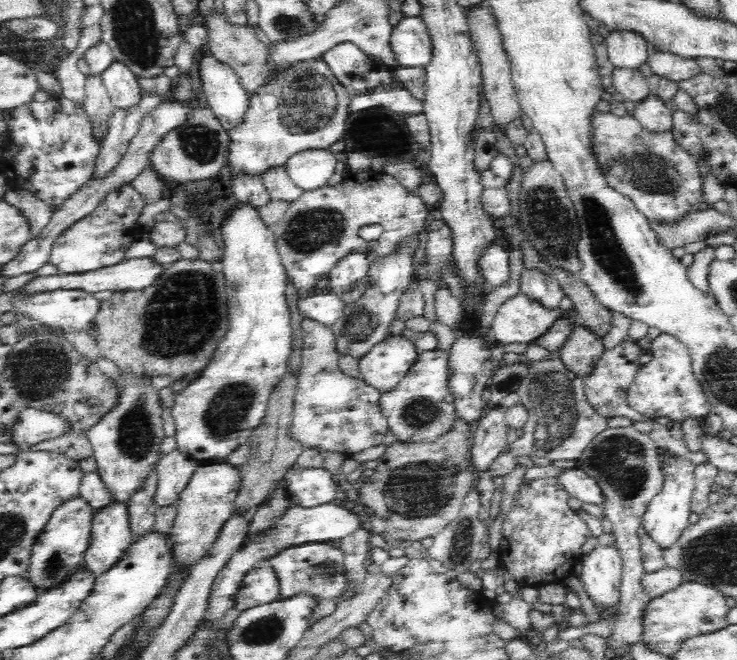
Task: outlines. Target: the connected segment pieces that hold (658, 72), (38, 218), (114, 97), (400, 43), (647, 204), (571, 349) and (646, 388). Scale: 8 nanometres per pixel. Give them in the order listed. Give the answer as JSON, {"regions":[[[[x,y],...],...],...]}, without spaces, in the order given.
{"regions":[[[[656,51],[655,54],[647,56],[646,62],[654,75],[664,77],[677,83],[701,71],[696,63],[696,59],[682,58],[671,52]]],[[[10,188],[3,198],[25,212],[25,215],[31,220],[33,236],[38,236],[40,230],[52,220],[54,211],[58,208],[58,206],[44,203],[28,190]]],[[[115,60],[100,77],[110,95],[112,105],[117,109],[132,112],[143,101],[143,94],[146,92],[126,65]]],[[[405,16],[394,27],[391,45],[402,67],[426,70],[434,54],[432,39],[421,16]]],[[[595,112],[590,116],[591,128],[588,129],[588,148],[591,148],[592,160],[595,160],[595,171],[605,176],[606,185],[626,196],[641,215],[650,220],[672,220],[682,214],[698,211],[702,207],[701,195],[704,181],[696,174],[694,160],[675,144],[672,135],[652,136],[631,115],[615,116],[609,112]]],[[[579,322],[572,326],[559,351],[566,368],[581,377],[590,372],[603,349],[602,336],[598,336],[588,324]]],[[[661,333],[654,338],[651,345],[653,359],[643,365],[638,371],[629,390],[629,404],[634,411],[641,412],[650,418],[666,416],[673,422],[684,421],[687,417],[704,419],[708,412],[712,412],[711,405],[707,403],[702,387],[694,379],[691,367],[691,355],[686,345],[671,334]]]]}

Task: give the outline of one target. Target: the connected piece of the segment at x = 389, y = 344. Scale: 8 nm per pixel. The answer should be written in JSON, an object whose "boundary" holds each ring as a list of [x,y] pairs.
{"boundary":[[[390,334],[359,358],[358,376],[381,393],[386,392],[408,372],[418,353],[410,340]]]}

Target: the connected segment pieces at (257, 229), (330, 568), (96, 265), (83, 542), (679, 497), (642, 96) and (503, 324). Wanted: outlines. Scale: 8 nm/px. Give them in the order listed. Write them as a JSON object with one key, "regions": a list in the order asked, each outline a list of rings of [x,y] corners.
{"regions":[[[[238,206],[225,218],[221,226],[225,240],[223,273],[229,304],[230,328],[221,340],[210,364],[192,383],[175,396],[171,406],[176,430],[176,448],[195,466],[217,466],[226,463],[233,451],[247,444],[249,436],[264,416],[270,394],[286,372],[292,352],[290,306],[286,301],[288,273],[278,251],[272,231],[260,221],[256,209]]],[[[331,542],[306,543],[299,547],[289,548],[275,556],[270,565],[280,581],[282,599],[304,592],[318,594],[320,599],[324,597],[339,599],[348,588],[342,575],[342,566],[344,566],[342,551]]],[[[132,184],[111,189],[88,216],[82,217],[57,238],[50,264],[58,267],[60,275],[81,275],[112,268],[125,261],[127,249],[142,236],[138,218],[144,205],[144,197]]],[[[81,496],[70,500],[53,514],[44,532],[32,544],[28,568],[24,573],[39,596],[57,591],[81,567],[86,549],[90,548],[92,521],[92,509]]],[[[660,451],[658,466],[662,469],[662,488],[648,503],[641,526],[662,548],[668,548],[672,542],[678,540],[684,528],[690,525],[688,518],[691,513],[697,465],[684,454],[680,456],[670,451]]],[[[616,69],[613,77],[617,96],[623,101],[634,102],[634,106],[636,106],[642,104],[650,96],[651,90],[647,78],[638,69]]],[[[519,294],[503,303],[489,327],[500,345],[529,344],[546,334],[561,313],[547,311],[540,303]]]]}

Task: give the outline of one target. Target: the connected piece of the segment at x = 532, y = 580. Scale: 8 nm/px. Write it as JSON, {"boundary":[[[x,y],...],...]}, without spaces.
{"boundary":[[[522,479],[512,498],[512,505],[502,520],[502,538],[499,541],[500,566],[521,587],[540,587],[564,584],[574,565],[583,555],[582,545],[592,536],[588,524],[568,505],[571,496],[558,479]]]}

